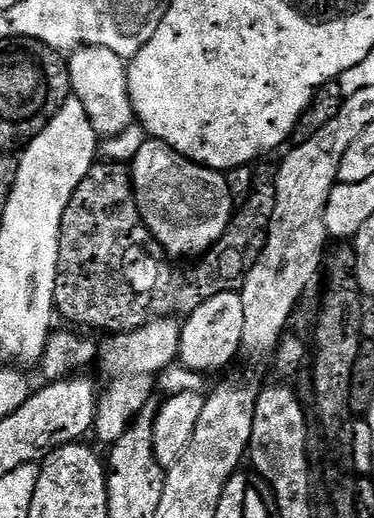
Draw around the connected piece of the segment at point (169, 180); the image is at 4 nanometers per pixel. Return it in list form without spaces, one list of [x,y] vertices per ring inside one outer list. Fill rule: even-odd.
[[[148,140],[139,149],[130,163],[132,171],[132,191],[138,204],[138,212],[146,228],[158,240],[161,250],[165,250],[173,259],[195,259],[204,255],[226,232],[234,215],[234,199],[228,187],[227,177],[219,170],[200,166],[186,156],[170,148],[165,142]]]

